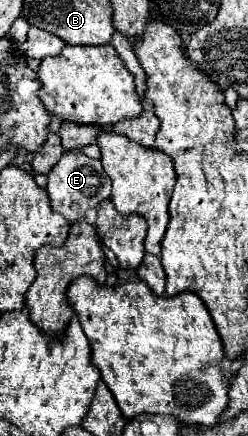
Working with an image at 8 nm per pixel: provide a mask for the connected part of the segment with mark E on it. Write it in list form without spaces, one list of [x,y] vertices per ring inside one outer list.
[[[81,150],[65,152],[63,158],[53,166],[47,178],[47,196],[51,202],[51,210],[59,212],[67,222],[77,222],[85,218],[85,212],[89,208],[95,208],[99,202],[109,198],[111,194],[111,180],[107,178],[101,160],[93,160],[85,156]]]

